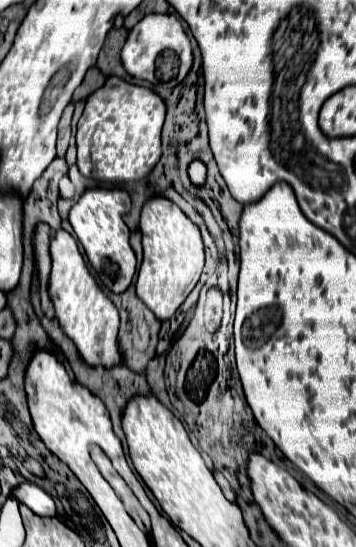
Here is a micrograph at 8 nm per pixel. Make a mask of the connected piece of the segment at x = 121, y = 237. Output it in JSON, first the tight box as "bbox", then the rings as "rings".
{"bbox":[69,188,137,294],"rings":[[[93,188],[85,190],[69,212],[69,222],[87,254],[89,264],[95,268],[103,286],[107,286],[115,294],[121,294],[129,288],[137,268],[135,252],[129,244],[129,228],[123,222],[123,214],[129,212],[129,208],[131,208],[131,198],[127,192]]]}

